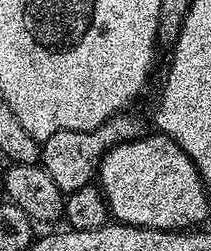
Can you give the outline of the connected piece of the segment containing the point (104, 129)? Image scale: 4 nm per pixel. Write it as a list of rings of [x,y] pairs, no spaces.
[[[123,110],[92,130],[60,130],[41,141],[40,163],[48,174],[52,174],[52,182],[60,186],[63,194],[69,194],[80,190],[97,177],[98,167],[108,149],[115,148],[117,144],[127,144],[130,140],[139,140],[147,132],[145,122],[134,110]]]

